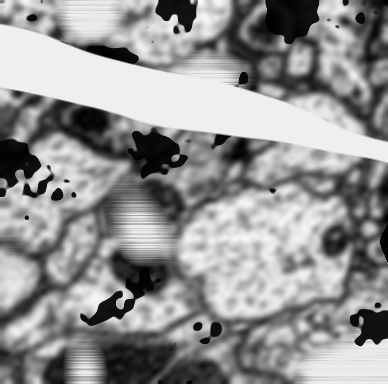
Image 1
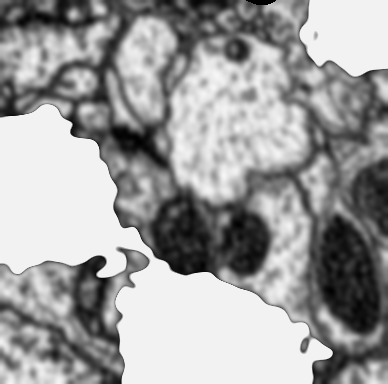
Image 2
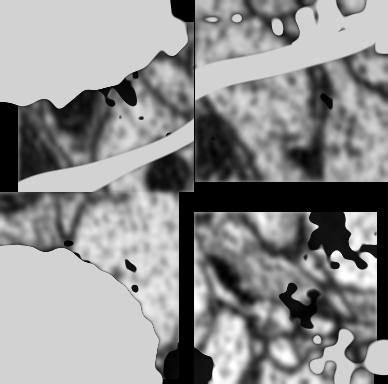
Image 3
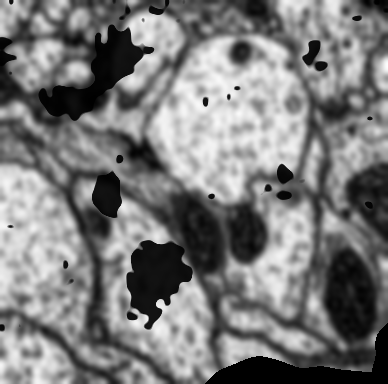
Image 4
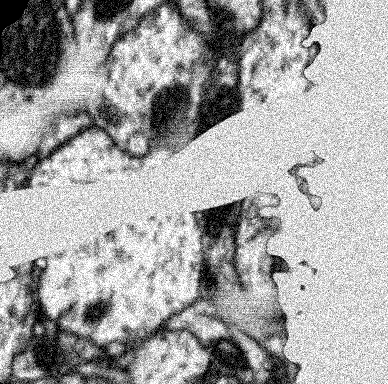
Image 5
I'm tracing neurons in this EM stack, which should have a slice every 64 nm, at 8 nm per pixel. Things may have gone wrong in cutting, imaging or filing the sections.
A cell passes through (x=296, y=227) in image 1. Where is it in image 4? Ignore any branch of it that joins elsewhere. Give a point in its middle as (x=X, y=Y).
(x=225, y=117)

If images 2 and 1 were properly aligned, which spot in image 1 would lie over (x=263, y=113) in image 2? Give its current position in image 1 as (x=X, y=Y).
(x=265, y=283)

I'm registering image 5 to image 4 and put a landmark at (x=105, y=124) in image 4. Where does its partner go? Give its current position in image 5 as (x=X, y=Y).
(x=229, y=327)

